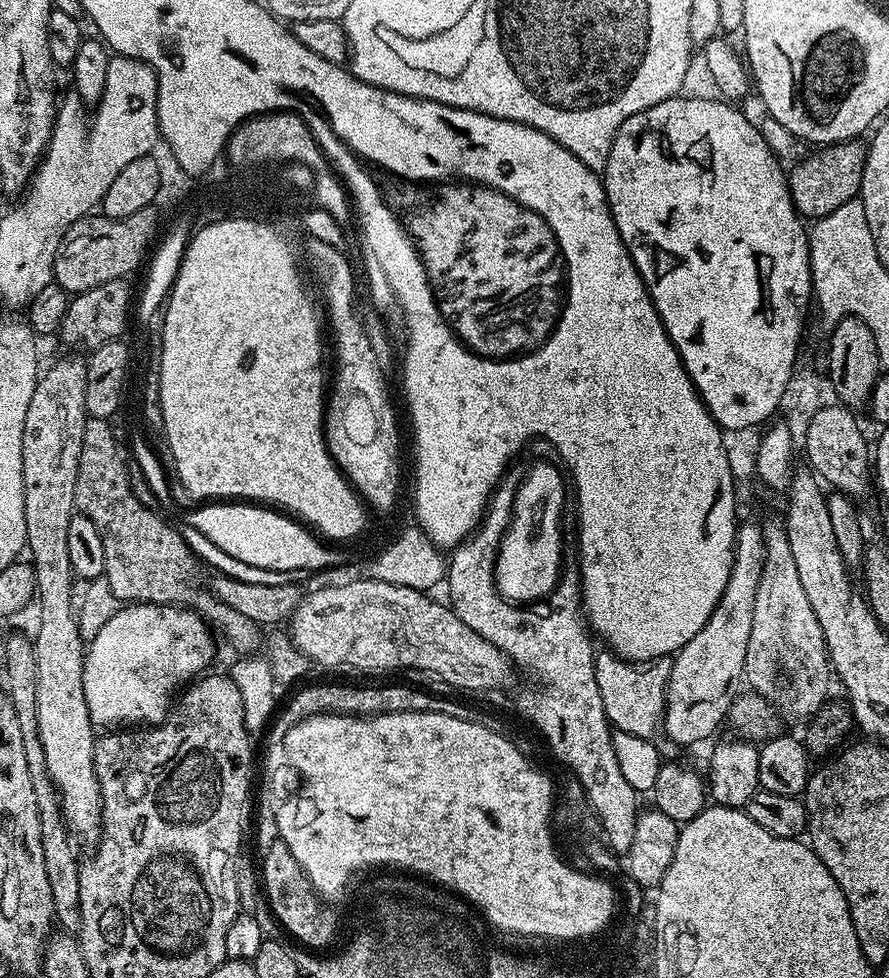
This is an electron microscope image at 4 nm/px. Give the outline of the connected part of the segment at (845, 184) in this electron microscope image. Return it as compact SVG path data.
M859 139L841 140L839 143L821 147L813 156L808 156L788 176L788 188L792 192L792 205L801 217L829 216L838 206L846 206L855 201L860 194L860 183L864 173L864 160L868 149Z

